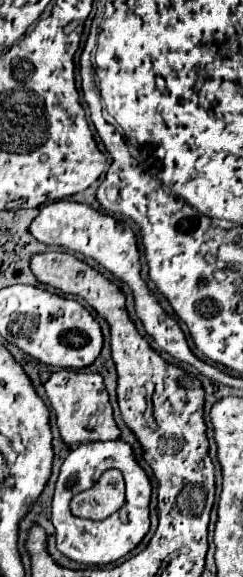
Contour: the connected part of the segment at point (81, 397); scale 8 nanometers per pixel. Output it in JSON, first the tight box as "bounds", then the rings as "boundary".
{"bounds":[44,370,120,446],"boundary":[[[60,370],[48,378],[48,382],[44,384],[44,390],[52,410],[56,412],[56,424],[64,444],[76,446],[76,444],[91,441],[116,440],[120,436],[120,430],[112,418],[108,392],[104,388],[100,374]]]}

